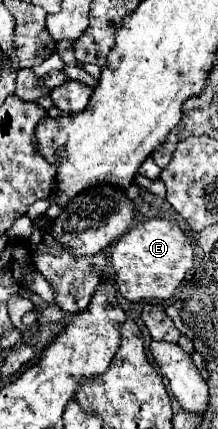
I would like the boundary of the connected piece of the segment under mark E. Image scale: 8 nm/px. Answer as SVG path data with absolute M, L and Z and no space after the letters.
M154 218L132 226L132 230L116 240L110 246L110 258L118 290L128 302L170 300L174 298L176 288L182 284L188 270L192 268L194 250L178 224Z

